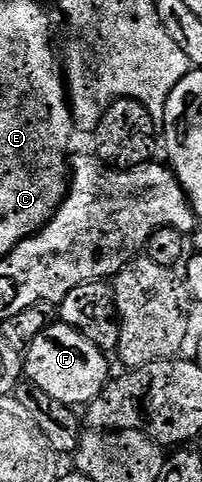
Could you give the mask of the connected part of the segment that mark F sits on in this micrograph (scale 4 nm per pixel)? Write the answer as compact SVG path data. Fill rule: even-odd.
M63 323L51 324L24 350L24 377L39 389L43 398L67 407L89 406L111 380L107 354L82 333Z

